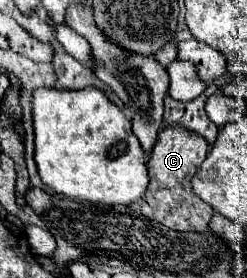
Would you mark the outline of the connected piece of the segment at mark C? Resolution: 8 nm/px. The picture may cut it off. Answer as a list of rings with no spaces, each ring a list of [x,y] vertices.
[[[167,127],[159,133],[149,159],[151,185],[147,189],[147,203],[153,209],[153,217],[175,231],[207,231],[211,225],[213,209],[193,191],[191,179],[197,175],[201,161],[207,157],[207,141],[183,127]]]

